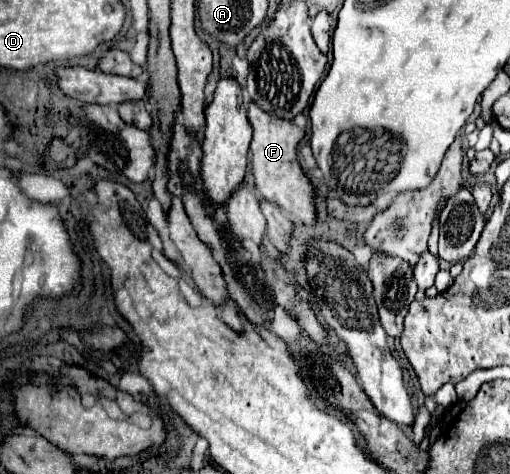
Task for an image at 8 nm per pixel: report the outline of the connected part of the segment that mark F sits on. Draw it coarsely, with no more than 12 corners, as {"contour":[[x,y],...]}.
{"contour":[[248,105],[256,191],[312,225],[314,187],[296,159],[304,129]]}

